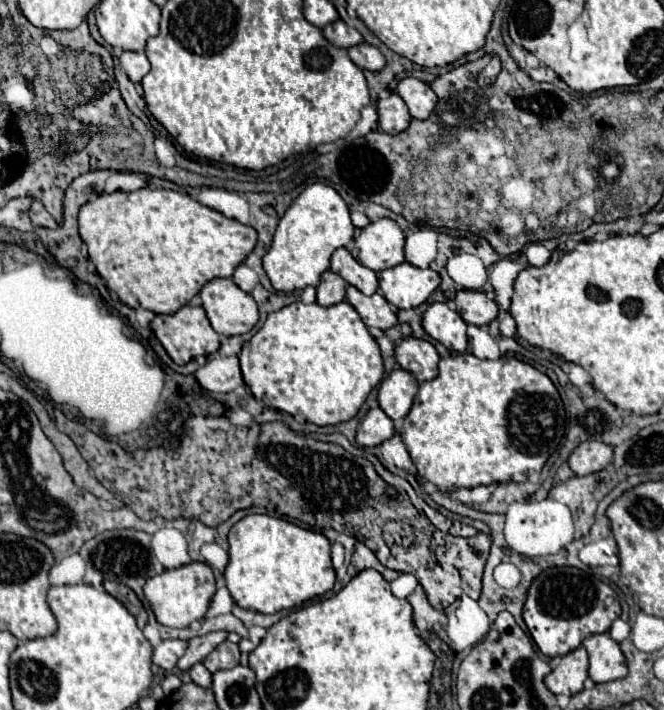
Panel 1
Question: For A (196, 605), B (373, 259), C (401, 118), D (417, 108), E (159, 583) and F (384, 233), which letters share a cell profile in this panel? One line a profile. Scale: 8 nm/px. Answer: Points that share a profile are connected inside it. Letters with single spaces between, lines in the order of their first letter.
A E
B F
C
D

